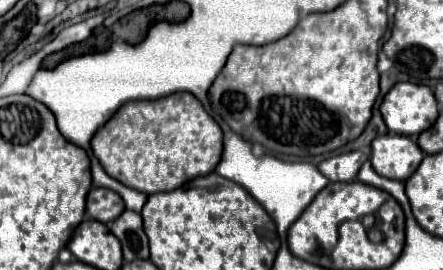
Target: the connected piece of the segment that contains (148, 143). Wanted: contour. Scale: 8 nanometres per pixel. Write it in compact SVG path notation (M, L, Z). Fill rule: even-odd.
M189 92L159 100L131 100L123 104L91 138L91 148L103 170L121 184L145 192L167 192L213 172L221 158L223 134L219 124Z

